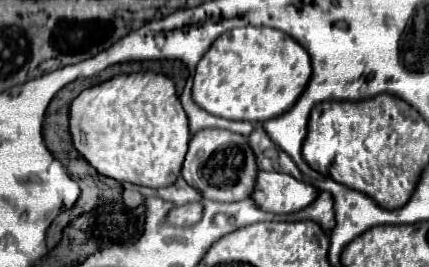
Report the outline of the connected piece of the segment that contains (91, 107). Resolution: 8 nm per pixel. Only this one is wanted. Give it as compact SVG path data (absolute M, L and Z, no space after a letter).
M130 73L92 85L70 103L68 123L76 151L104 177L158 189L180 175L190 131L176 87L166 75Z

